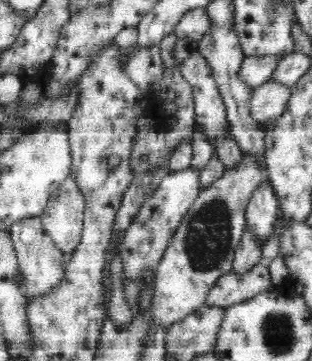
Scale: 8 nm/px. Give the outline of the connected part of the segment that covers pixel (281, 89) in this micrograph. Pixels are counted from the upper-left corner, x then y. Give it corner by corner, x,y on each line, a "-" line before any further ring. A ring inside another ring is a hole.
272,79
265,85
254,88
249,108
257,127
262,130
270,130
274,127
277,117
284,113
290,97
291,89

